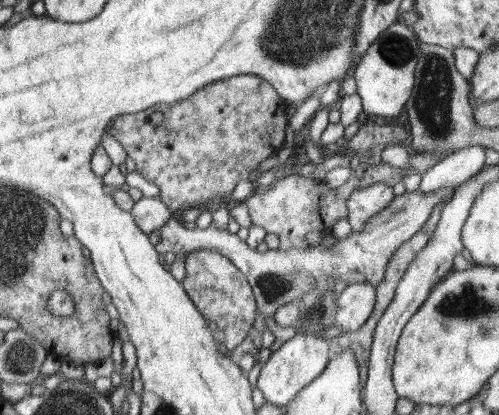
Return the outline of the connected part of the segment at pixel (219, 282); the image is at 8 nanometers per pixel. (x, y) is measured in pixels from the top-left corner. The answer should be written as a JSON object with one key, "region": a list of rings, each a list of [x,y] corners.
{"region":[[[193,250],[186,254],[185,289],[197,309],[209,321],[219,343],[227,351],[233,350],[249,333],[252,333],[255,313],[259,307],[248,278],[237,269],[234,262],[214,250]]]}

